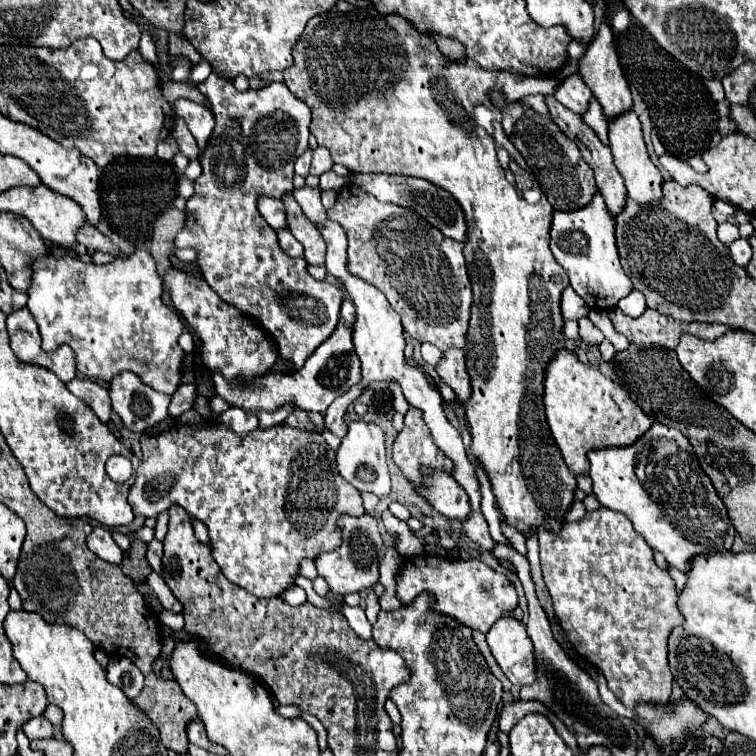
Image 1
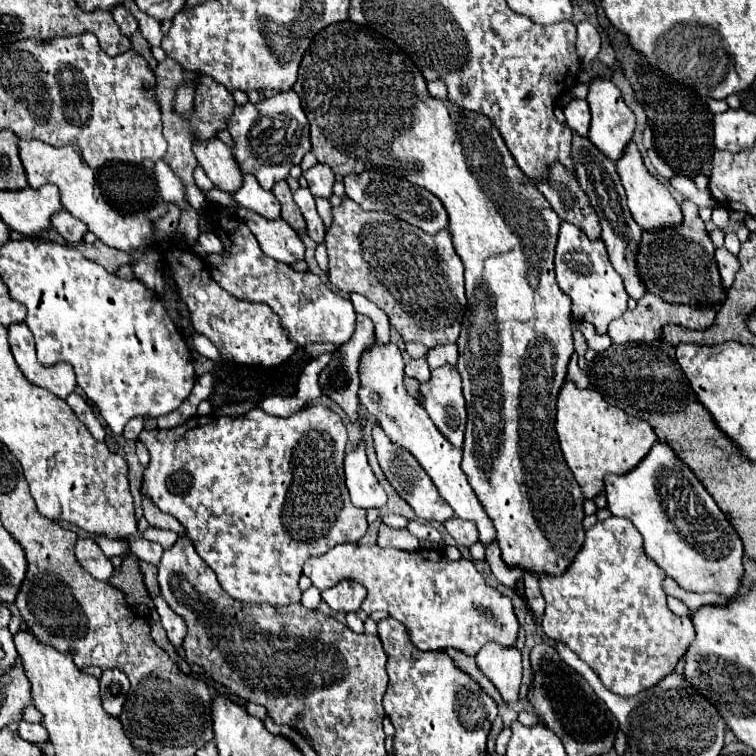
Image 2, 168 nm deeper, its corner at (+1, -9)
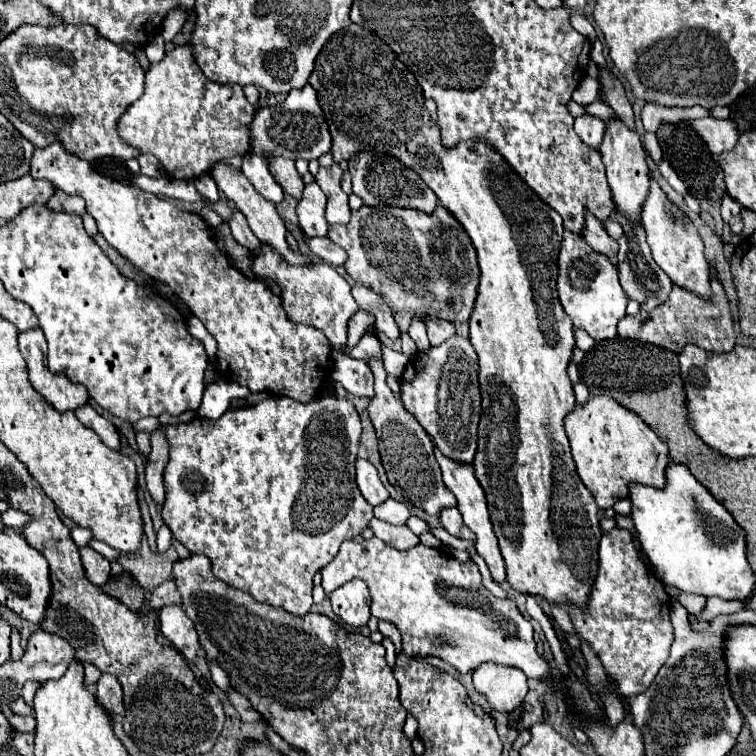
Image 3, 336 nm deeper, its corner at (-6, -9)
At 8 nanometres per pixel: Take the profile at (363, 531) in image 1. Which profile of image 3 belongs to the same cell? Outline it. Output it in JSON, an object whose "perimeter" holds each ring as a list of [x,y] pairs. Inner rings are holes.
{"perimeter":[[[349,581],[329,595],[333,613],[351,627],[365,627],[369,613],[369,589],[363,581]]]}

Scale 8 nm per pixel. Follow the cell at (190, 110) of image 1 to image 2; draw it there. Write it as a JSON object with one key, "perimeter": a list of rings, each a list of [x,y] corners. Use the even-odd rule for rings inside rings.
{"perimeter":[[[212,137],[208,141],[196,139],[192,151],[198,159],[198,165],[206,171],[206,175],[218,189],[228,193],[236,193],[240,189],[242,173],[232,157],[230,147],[224,145],[218,137]]]}

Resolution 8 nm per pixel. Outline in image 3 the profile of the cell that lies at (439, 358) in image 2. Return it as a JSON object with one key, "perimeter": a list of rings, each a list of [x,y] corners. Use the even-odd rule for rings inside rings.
{"perimeter":[[[427,321],[427,335],[429,335],[429,343],[431,345],[439,345],[445,339],[455,335],[455,327],[449,321]]]}

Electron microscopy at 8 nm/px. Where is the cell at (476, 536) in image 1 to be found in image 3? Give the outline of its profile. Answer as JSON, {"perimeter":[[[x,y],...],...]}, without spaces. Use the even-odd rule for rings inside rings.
{"perimeter":[[[457,507],[451,509],[441,509],[439,513],[439,523],[445,531],[449,531],[453,537],[459,539],[467,539],[467,541],[475,541],[475,533],[471,533],[471,529],[467,529],[467,525],[463,525],[461,513]]]}

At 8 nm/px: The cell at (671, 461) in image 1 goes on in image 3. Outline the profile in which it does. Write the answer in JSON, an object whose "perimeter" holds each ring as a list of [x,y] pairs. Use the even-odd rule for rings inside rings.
{"perimeter":[[[671,463],[667,467],[667,485],[665,489],[631,485],[633,503],[633,523],[639,531],[639,539],[645,555],[651,561],[655,577],[663,585],[673,585],[685,593],[695,593],[703,597],[721,597],[721,599],[745,599],[755,587],[755,573],[749,567],[745,551],[745,533],[735,523],[731,513],[715,499],[711,493],[691,475],[685,465]]]}

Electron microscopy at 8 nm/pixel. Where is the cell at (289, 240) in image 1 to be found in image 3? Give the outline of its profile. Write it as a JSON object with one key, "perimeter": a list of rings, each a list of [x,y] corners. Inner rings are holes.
{"perimeter":[[[305,237],[307,247],[311,249],[313,255],[321,257],[325,263],[331,265],[343,265],[347,261],[347,253],[343,253],[343,249],[339,249],[339,245],[335,245],[331,239],[327,237]]]}

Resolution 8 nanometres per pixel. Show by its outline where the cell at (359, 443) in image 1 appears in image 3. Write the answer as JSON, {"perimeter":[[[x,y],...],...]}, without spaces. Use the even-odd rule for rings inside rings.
{"perimeter":[[[357,459],[357,485],[361,495],[371,505],[379,505],[389,497],[389,491],[385,489],[377,475],[377,469],[367,459]]]}

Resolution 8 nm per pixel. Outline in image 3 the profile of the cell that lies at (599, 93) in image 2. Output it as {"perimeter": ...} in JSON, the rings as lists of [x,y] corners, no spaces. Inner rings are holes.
{"perimeter":[[[613,119],[607,123],[607,131],[599,147],[599,153],[603,157],[607,169],[607,183],[619,213],[623,213],[623,217],[627,217],[627,221],[631,221],[633,227],[641,225],[641,211],[649,193],[649,167],[645,161],[645,149],[639,141],[639,135],[627,129],[621,119]]]}

